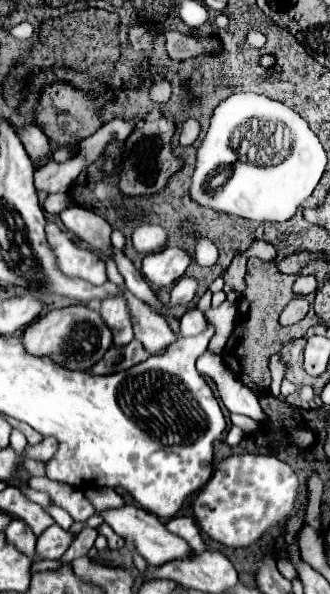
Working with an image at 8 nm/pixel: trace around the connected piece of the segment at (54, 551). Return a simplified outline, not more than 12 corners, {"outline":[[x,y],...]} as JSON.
{"outline":[[48,528],[38,536],[36,554],[58,560],[74,534]]}

